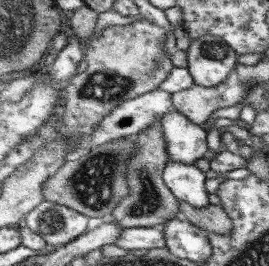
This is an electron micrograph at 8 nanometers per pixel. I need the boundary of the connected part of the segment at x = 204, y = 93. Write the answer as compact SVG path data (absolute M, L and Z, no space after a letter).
M232 69L224 84L208 88L192 85L187 90L172 94L174 110L184 113L192 122L203 125L216 110L241 104L248 96L239 77L238 69Z

